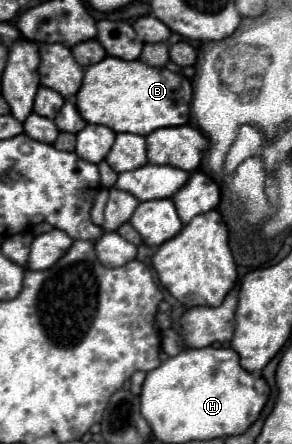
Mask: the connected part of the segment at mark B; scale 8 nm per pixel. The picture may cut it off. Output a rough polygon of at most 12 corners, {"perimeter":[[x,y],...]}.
{"perimeter":[[106,56],[84,70],[88,124],[148,136],[190,120],[192,84]]}

